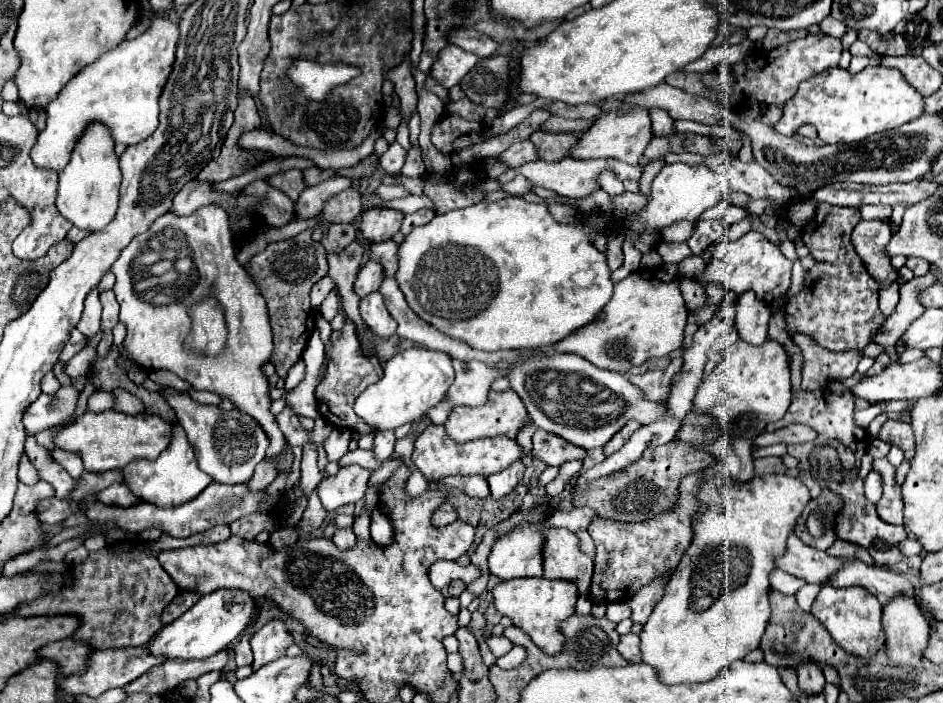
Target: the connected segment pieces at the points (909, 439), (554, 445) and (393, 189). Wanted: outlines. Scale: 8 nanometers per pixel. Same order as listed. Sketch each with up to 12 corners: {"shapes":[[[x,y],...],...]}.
{"shapes":[[[888,420],[880,440],[896,444],[906,458],[916,452],[912,426]],[[536,430],[534,458],[548,466],[582,460],[586,450],[556,434]],[[382,184],[376,190],[380,198],[408,196],[404,186],[386,186]]]}

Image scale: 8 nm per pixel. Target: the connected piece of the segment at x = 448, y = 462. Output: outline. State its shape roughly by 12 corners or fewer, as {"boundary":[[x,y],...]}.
{"boundary":[[444,426],[416,438],[412,462],[430,484],[490,476],[522,458],[516,440],[458,444]]}

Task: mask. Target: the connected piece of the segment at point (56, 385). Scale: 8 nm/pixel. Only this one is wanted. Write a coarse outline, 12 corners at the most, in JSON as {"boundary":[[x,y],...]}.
{"boundary":[[52,372],[42,378],[42,392],[56,394],[60,382]]}

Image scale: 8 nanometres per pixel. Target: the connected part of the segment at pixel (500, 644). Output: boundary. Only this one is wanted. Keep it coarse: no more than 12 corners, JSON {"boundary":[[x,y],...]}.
{"boundary":[[488,636],[490,652],[496,658],[512,648],[512,642],[504,636]]}

